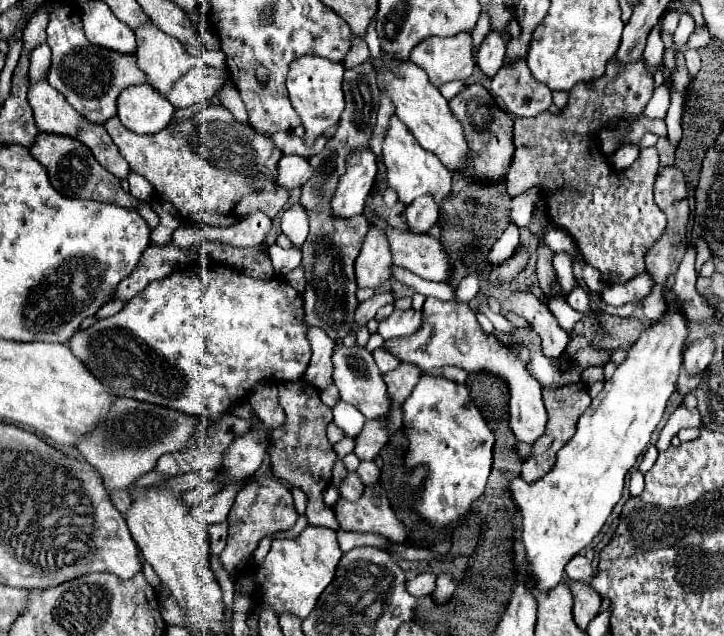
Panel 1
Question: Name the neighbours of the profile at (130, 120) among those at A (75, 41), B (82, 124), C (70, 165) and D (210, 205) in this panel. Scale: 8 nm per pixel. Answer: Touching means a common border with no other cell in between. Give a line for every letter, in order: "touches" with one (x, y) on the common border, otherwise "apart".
A: touches (121, 92)
B: apart
C: apart
D: touches (138, 133)

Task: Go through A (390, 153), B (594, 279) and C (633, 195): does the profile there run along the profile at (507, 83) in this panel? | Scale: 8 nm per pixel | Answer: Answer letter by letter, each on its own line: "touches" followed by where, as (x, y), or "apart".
A: apart
B: apart
C: touches (531, 116)

